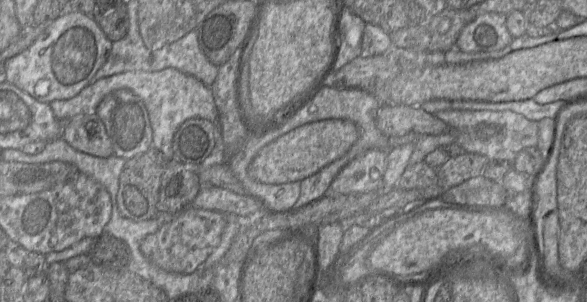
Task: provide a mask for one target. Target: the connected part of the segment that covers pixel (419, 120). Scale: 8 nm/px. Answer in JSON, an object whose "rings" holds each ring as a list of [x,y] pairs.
{"rings":[[[382,104],[376,112],[375,124],[379,131],[389,138],[404,136],[410,132],[423,135],[440,135],[450,130],[449,126],[421,106]]]}

